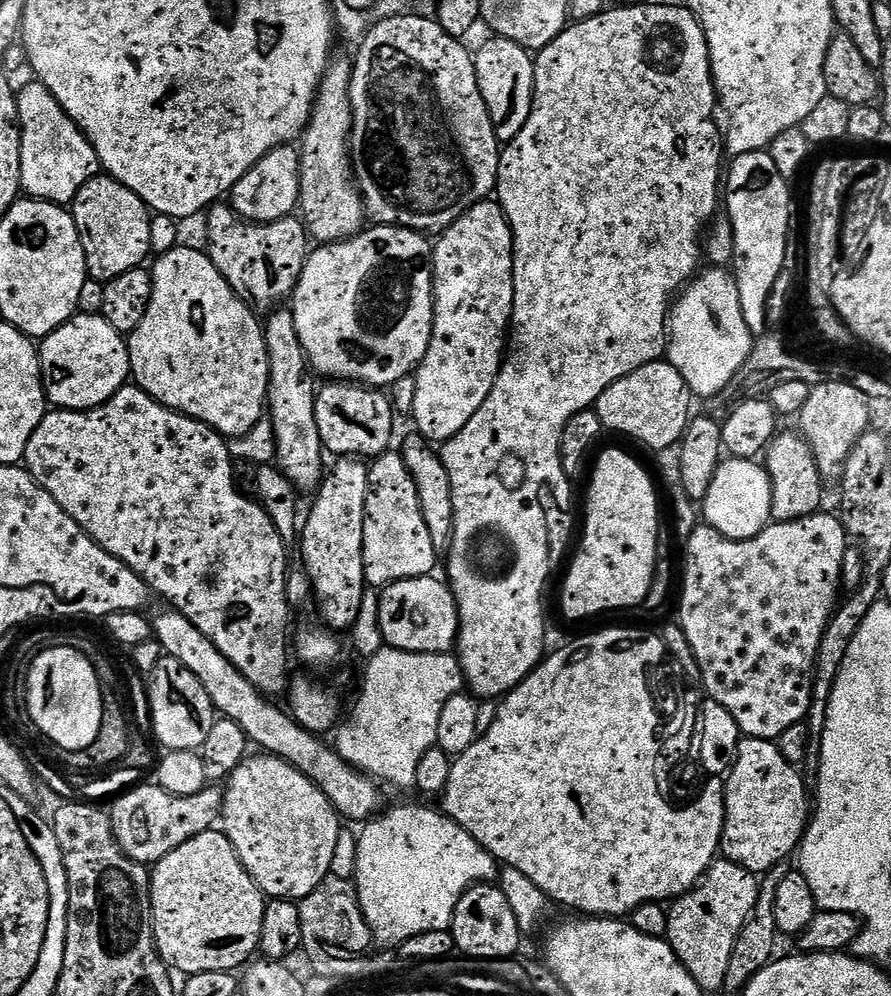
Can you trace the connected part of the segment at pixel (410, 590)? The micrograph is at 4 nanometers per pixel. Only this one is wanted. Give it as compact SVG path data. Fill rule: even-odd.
M435 575L399 580L379 593L380 634L390 648L407 652L453 651L460 635L460 611L452 589Z

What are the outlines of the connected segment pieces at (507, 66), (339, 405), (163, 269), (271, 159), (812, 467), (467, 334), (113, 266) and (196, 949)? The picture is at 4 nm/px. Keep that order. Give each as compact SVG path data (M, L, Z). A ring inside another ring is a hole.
M490 37L475 53L475 76L478 78L478 88L490 114L491 125L500 143L512 141L522 132L532 109L535 61L531 53L516 42Z
M329 381L316 393L315 418L323 449L333 456L358 456L373 460L391 449L394 408L379 389L349 381Z
M184 247L171 248L169 252L163 253L157 259L160 261L156 265L151 265L152 297L150 298L150 306L146 310L146 318L142 318L142 326L138 326L138 330L134 330L127 337L130 366L132 367L131 379L134 381L135 387L140 388L146 394L150 394L150 398L154 398L159 404L165 404L170 410L180 412L198 422L206 422L206 426L210 426L225 438L242 436L253 430L254 426L260 420L265 419L266 416L270 366L267 358L267 344L264 341L264 328L260 320L259 322L256 321L258 319L257 313L249 308L245 300L238 298L238 294L234 294L234 290L226 282L226 278L222 278L222 274L218 274L218 270L212 259L208 257L207 251L200 249L199 252L196 248Z
M295 147L275 148L232 187L230 203L242 219L253 224L273 224L293 215L300 202L300 153Z
M781 431L766 453L768 477L772 483L772 520L790 522L801 520L821 511L825 481L818 470L818 462L799 431Z
M491 199L481 200L473 208L465 210L449 228L439 233L432 249L432 297L434 298L434 322L432 323L432 337L430 346L426 350L426 358L422 358L419 368L414 373L416 389L412 392L412 416L416 419L415 431L426 437L433 445L443 445L445 440L454 438L478 414L482 402L490 398L490 390L494 390L494 382L500 373L500 366L506 355L506 341L510 336L510 325L512 323L512 307L514 306L514 258L512 257L512 228L508 224L506 214L500 209L499 203Z
M97 174L92 180L87 180L78 190L76 197L72 199L70 211L74 222L78 226L78 234L82 242L82 250L86 254L86 266L91 279L110 281L118 278L118 274L126 274L126 270L134 270L145 263L144 259L150 256L152 247L150 246L150 222L153 213L147 204L134 194L122 182L118 182L113 176L107 174Z
M209 830L182 842L150 872L152 885L152 933L156 948L169 969L188 976L203 972L230 972L243 969L257 955L264 921L266 897L242 866L234 846L220 830Z

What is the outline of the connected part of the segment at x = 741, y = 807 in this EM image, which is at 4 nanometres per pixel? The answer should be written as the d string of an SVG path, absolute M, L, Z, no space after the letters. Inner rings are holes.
M751 738L741 739L738 746L736 760L733 762L731 771L727 773L724 784L724 833L720 839L723 859L732 860L738 866L745 868L747 872L763 874L771 870L774 866L785 863L789 859L788 855L795 853L800 847L800 841L804 838L804 833L810 823L810 792L804 789L804 780L800 777L801 769L797 765L786 762L782 758L779 747L770 740L753 740Z

